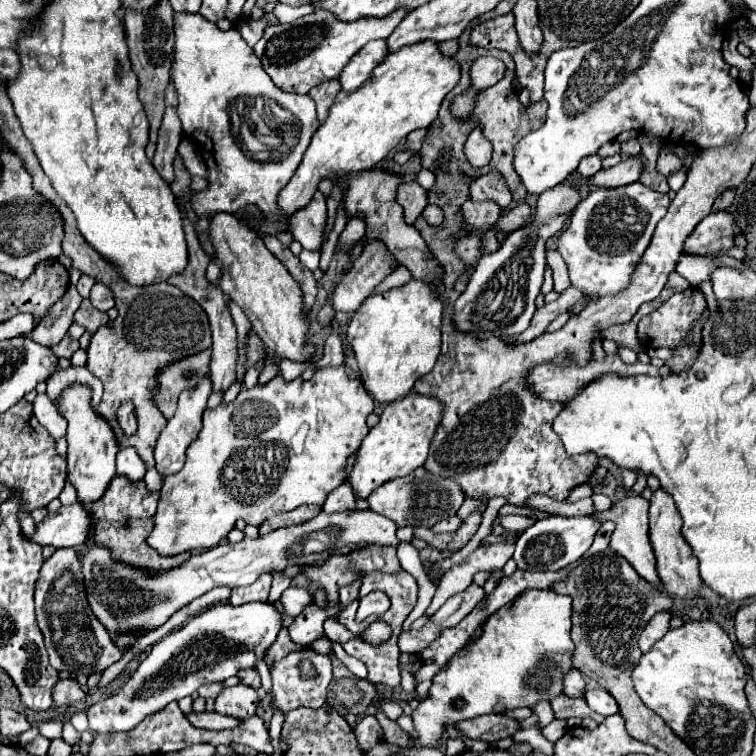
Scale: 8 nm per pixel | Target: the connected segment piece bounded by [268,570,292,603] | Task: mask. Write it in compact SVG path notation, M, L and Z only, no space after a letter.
M273 570L271 575L273 579L268 596L268 602L275 603L279 600L283 591L290 586L292 578L284 576L280 570Z

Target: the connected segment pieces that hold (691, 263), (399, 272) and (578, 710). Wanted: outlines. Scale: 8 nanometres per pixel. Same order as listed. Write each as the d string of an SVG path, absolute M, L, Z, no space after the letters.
M682 255L678 265L676 265L676 273L682 275L692 287L698 287L702 281L706 281L712 273L712 269L716 267L722 267L722 265L728 265L728 267L737 269L748 269L748 265L734 259L729 256L716 257L712 259L709 256L698 256L698 255Z
M398 265L394 272L392 272L374 288L372 294L380 294L389 291L394 287L400 287L407 283L410 279L408 269L406 269L403 265Z
M558 695L552 703L552 711L556 719L568 719L568 717L592 717L598 724L601 724L605 717L594 713L584 699L570 699L566 695Z

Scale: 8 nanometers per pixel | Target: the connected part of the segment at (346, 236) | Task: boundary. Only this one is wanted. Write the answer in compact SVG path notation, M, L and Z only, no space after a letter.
M352 215L348 219L348 223L346 223L346 229L340 235L340 243L344 247L348 247L350 243L360 241L364 235L366 235L366 223L364 223L364 219L360 215Z

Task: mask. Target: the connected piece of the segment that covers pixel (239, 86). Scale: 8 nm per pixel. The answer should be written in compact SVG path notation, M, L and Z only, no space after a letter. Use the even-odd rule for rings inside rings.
M176 13L174 23L176 45L170 81L178 93L178 117L182 121L184 135L192 139L206 155L204 163L208 169L208 189L194 191L190 205L198 219L198 241L204 247L204 253L214 259L214 245L210 241L212 217L222 211L234 215L250 203L264 213L276 213L276 195L298 169L320 121L316 117L312 97L278 89L260 65L260 59L246 45L240 33L236 33L236 29L220 31L200 13ZM248 97L256 97L256 101L276 101L282 109L288 109L296 117L296 137L288 135L288 131L294 129L292 125L282 127L284 131L274 131L270 123L264 121L262 111L256 117L256 155L242 151L232 133L230 109L246 109Z

